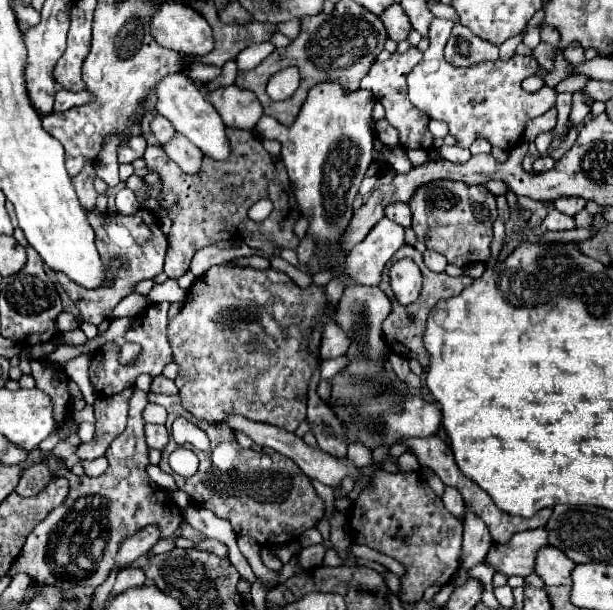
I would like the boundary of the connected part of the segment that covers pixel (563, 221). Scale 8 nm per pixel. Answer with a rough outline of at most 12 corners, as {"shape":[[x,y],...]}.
{"shape":[[545,201],[547,218],[541,230],[571,230],[571,216],[559,212],[552,201]]}

